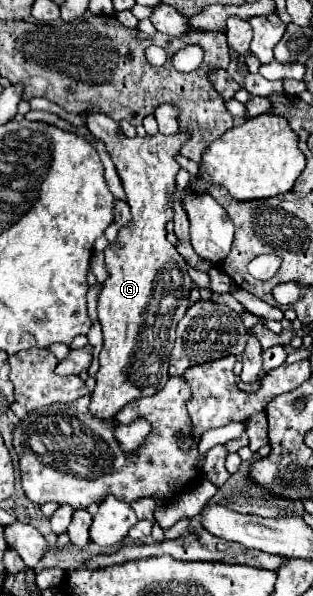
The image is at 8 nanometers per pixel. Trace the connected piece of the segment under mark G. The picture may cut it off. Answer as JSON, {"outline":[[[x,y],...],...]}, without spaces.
{"outline":[[[87,114],[87,128],[91,134],[107,144],[107,152],[115,164],[115,170],[123,182],[133,222],[119,232],[119,240],[105,248],[105,264],[109,270],[109,278],[105,280],[99,294],[99,324],[103,330],[103,350],[99,354],[99,370],[95,374],[97,386],[91,394],[89,410],[101,420],[115,420],[117,412],[125,408],[129,402],[157,394],[169,380],[167,360],[175,344],[175,326],[183,318],[189,308],[189,292],[191,278],[187,274],[185,258],[177,252],[175,244],[167,242],[165,224],[173,218],[173,210],[169,204],[171,192],[175,192],[175,176],[179,172],[179,164],[175,162],[175,154],[181,150],[187,134],[177,132],[170,136],[157,133],[145,138],[125,138],[117,134],[117,122],[111,122],[105,114]]]}

